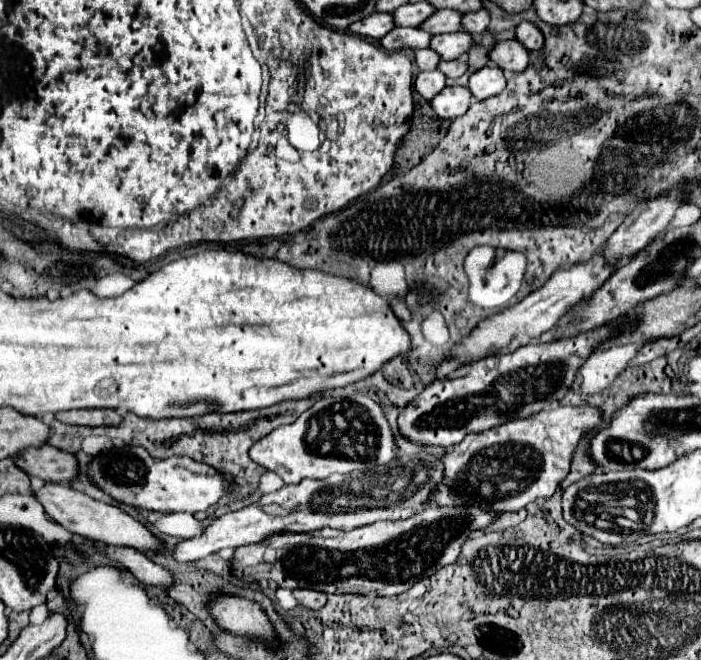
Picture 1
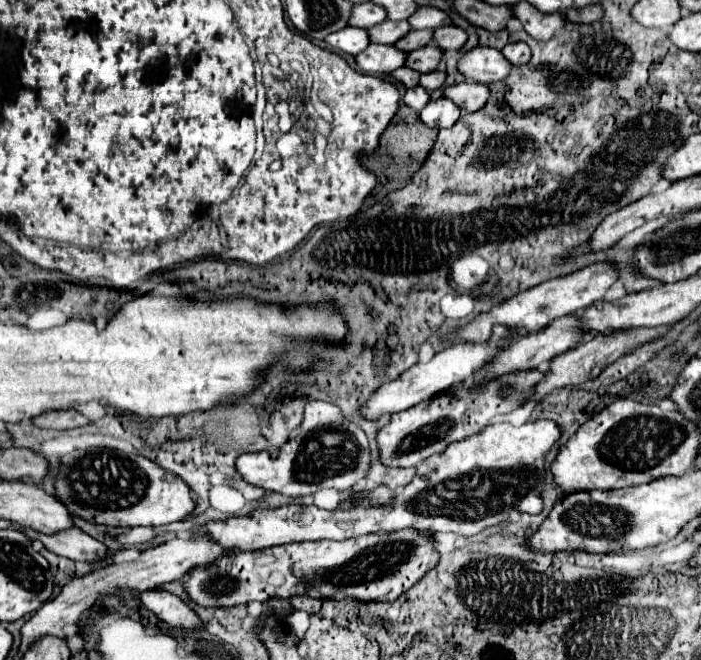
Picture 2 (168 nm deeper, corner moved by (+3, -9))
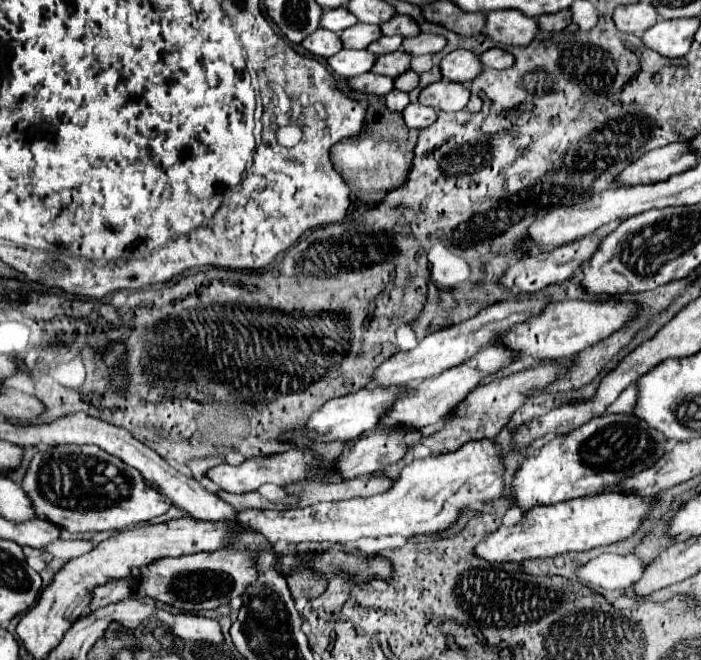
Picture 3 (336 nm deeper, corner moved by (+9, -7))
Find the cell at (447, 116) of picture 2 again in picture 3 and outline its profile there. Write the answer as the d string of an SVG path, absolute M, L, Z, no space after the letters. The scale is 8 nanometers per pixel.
M411 103L403 109L403 119L413 129L425 129L437 121L437 111L421 103Z

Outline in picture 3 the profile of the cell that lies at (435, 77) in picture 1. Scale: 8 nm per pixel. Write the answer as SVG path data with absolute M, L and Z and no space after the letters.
M399 89L391 91L389 95L385 95L385 105L387 105L387 109L401 111L401 109L405 109L409 105L409 93L399 91Z

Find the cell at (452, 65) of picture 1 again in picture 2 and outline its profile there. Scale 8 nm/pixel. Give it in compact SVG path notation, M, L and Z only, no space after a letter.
M431 71L431 73L419 77L419 85L423 85L423 89L427 89L427 91L439 89L443 85L443 81L445 81L445 73L441 73L441 71Z

